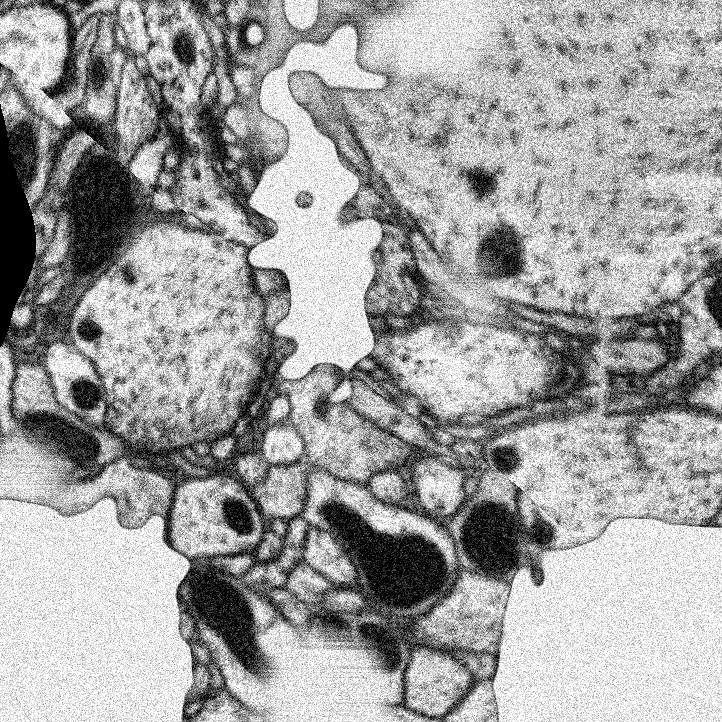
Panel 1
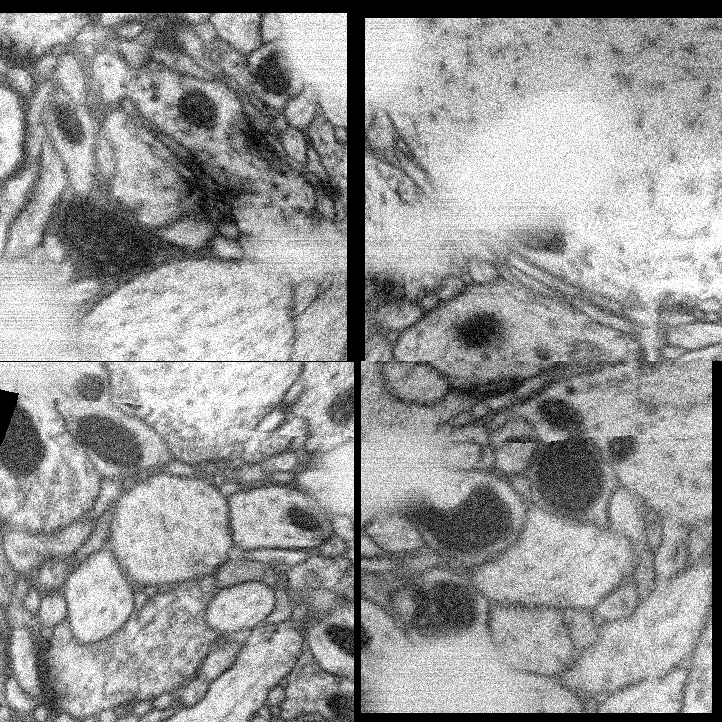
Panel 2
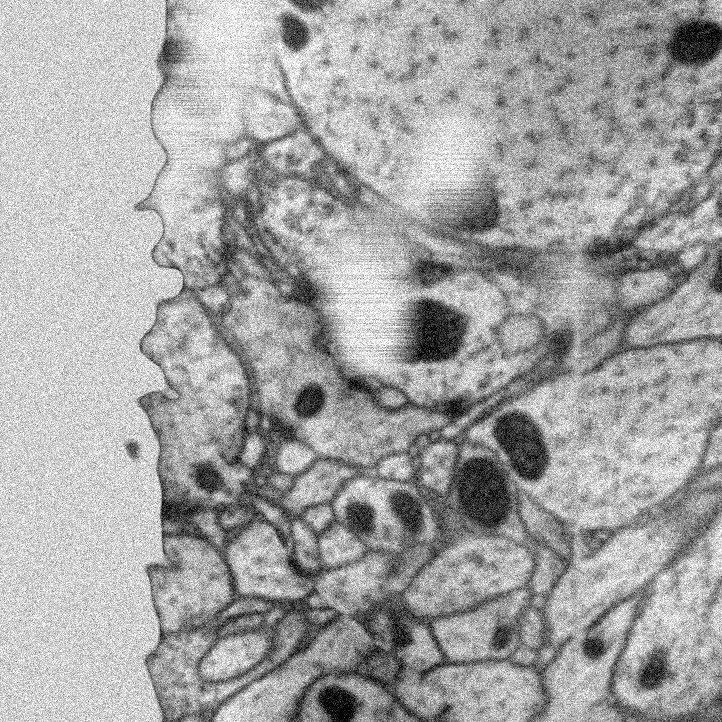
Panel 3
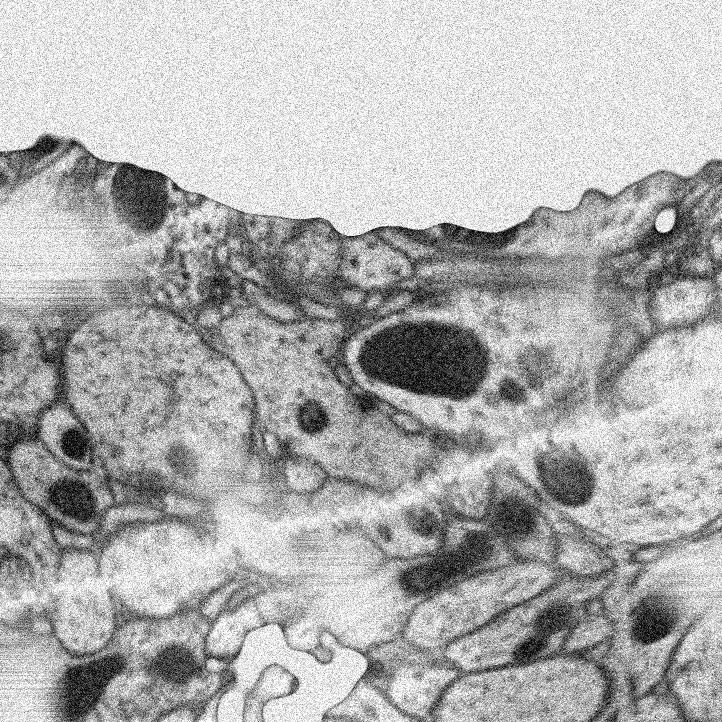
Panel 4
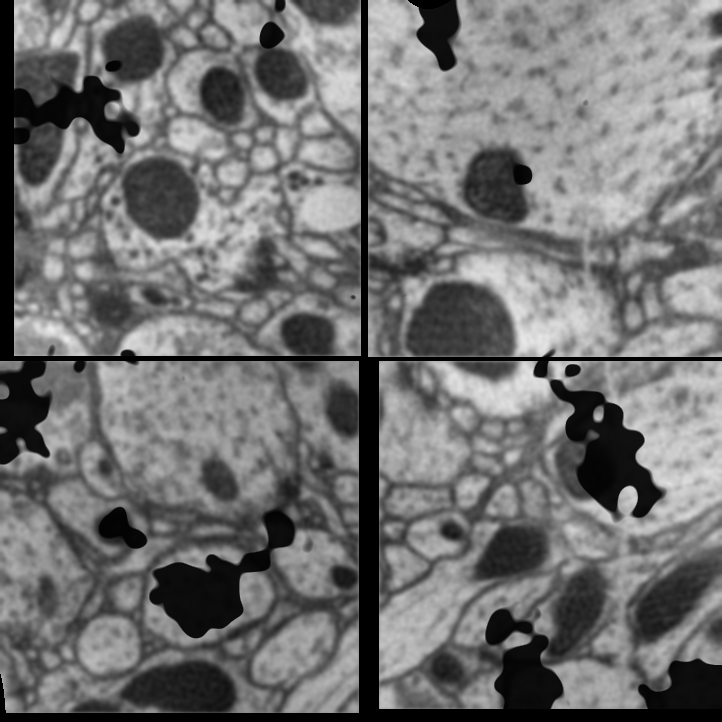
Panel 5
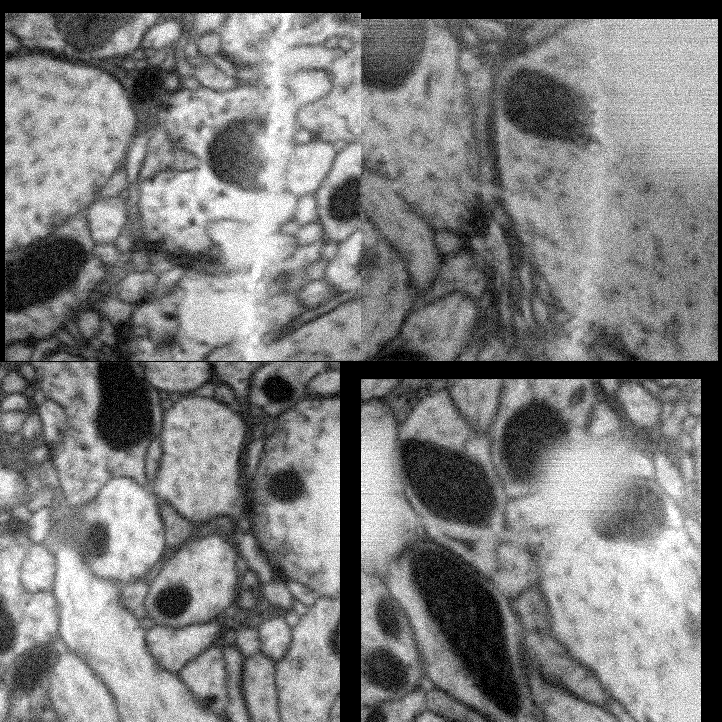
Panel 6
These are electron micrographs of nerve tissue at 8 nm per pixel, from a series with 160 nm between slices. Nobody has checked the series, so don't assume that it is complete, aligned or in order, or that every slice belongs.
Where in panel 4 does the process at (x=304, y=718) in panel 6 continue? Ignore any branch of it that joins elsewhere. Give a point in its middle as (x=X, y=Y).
(x=316, y=417)

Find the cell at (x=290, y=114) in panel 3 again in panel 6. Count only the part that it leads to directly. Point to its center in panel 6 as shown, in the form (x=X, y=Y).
(x=280, y=310)

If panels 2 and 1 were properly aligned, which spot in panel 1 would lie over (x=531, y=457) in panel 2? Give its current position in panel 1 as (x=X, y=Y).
(x=461, y=513)

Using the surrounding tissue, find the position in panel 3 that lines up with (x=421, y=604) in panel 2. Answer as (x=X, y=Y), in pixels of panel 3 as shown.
(x=366, y=622)

